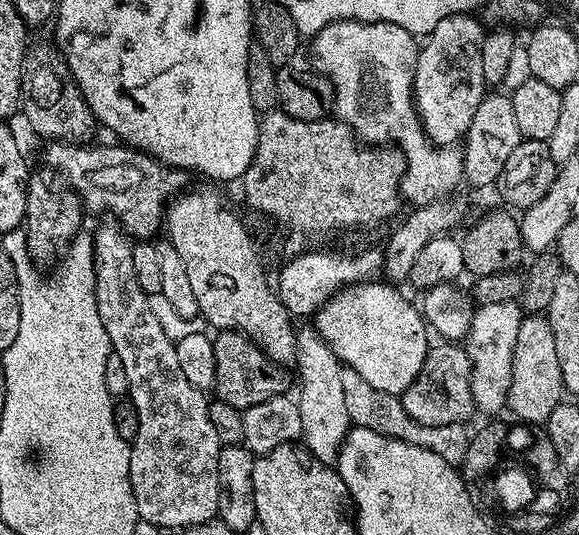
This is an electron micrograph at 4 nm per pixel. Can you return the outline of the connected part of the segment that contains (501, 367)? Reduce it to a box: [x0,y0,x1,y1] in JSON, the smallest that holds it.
[463,302,523,417]

